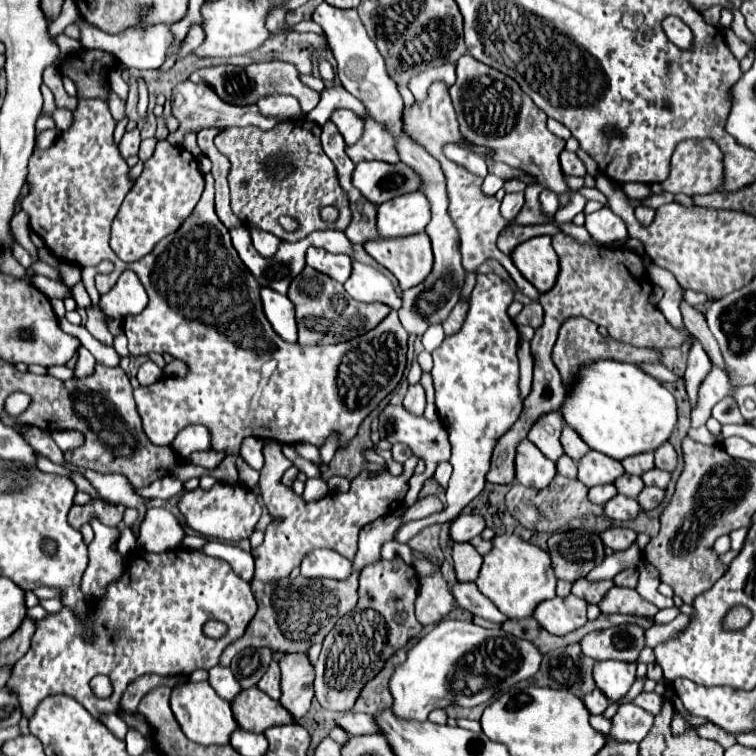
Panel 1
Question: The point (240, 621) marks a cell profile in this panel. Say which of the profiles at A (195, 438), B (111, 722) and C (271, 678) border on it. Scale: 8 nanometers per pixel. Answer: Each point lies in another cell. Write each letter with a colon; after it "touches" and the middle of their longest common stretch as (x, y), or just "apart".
A: apart
B: touches (106, 714)
C: apart

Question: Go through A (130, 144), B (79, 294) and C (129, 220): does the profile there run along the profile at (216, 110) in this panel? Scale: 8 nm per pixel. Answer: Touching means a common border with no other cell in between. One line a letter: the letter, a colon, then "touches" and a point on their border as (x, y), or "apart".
A: apart
B: apart
C: touches (172, 144)

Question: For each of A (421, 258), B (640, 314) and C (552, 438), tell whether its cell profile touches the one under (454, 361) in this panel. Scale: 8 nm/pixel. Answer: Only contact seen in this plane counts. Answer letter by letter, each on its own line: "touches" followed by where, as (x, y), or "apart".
A: apart
B: touches (500, 438)
C: apart

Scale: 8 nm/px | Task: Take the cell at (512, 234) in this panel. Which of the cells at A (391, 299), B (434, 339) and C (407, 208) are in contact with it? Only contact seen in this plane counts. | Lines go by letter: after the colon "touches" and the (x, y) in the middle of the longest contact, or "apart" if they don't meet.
A: apart
B: apart
C: apart

